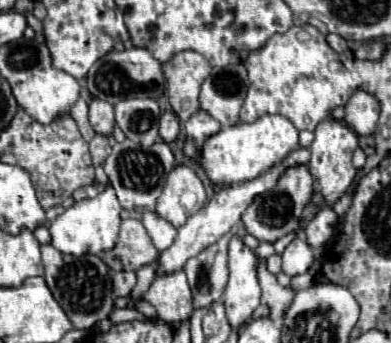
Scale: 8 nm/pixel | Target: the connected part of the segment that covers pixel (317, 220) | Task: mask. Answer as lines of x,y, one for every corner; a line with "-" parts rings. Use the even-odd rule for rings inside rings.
324,205
306,227
306,237
310,247
318,249
326,241
330,241
334,235
334,227
336,227
336,213
332,211
332,207

